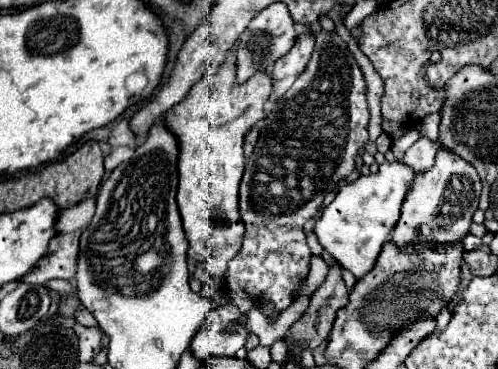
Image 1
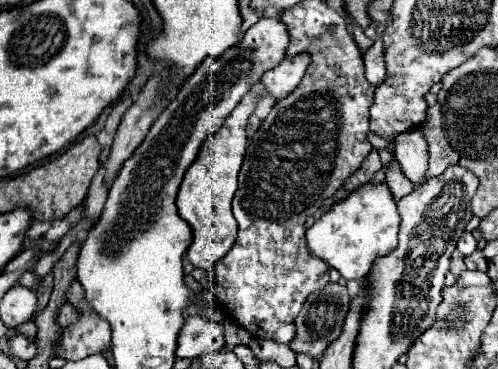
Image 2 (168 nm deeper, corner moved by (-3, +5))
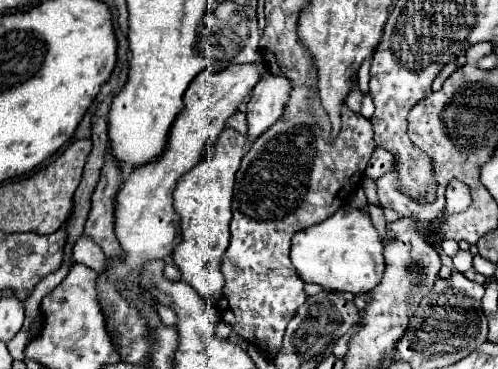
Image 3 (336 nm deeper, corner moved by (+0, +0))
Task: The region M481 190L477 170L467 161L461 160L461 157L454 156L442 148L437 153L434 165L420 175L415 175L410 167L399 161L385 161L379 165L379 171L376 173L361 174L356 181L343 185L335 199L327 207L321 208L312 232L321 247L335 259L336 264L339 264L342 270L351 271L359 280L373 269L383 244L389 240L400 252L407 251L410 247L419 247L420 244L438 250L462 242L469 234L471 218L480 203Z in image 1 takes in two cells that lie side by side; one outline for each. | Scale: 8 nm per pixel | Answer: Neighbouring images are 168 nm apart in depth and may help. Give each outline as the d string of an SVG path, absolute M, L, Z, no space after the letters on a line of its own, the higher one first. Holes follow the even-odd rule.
M440 148L434 165L416 175L401 206L400 219L392 229L390 240L400 252L425 244L430 249L446 248L462 242L469 234L474 211L482 190L477 170L461 157Z
M385 161L376 173L361 174L356 181L343 185L335 199L321 208L312 232L336 264L342 270L351 271L357 280L373 269L383 244L389 242L415 176L414 171L405 164Z

